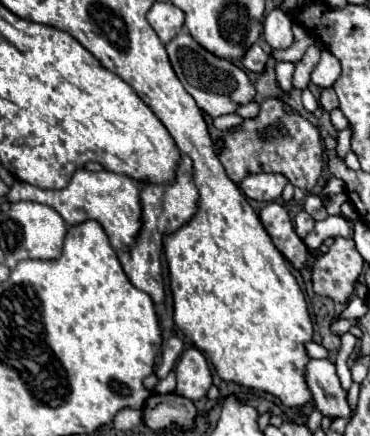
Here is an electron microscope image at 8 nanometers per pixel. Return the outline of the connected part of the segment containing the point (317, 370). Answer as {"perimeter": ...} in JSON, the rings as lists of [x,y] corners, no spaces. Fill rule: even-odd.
{"perimeter":[[[310,360],[306,366],[306,382],[312,390],[314,404],[326,418],[348,418],[352,408],[348,404],[348,392],[340,386],[334,364],[324,360]]]}

